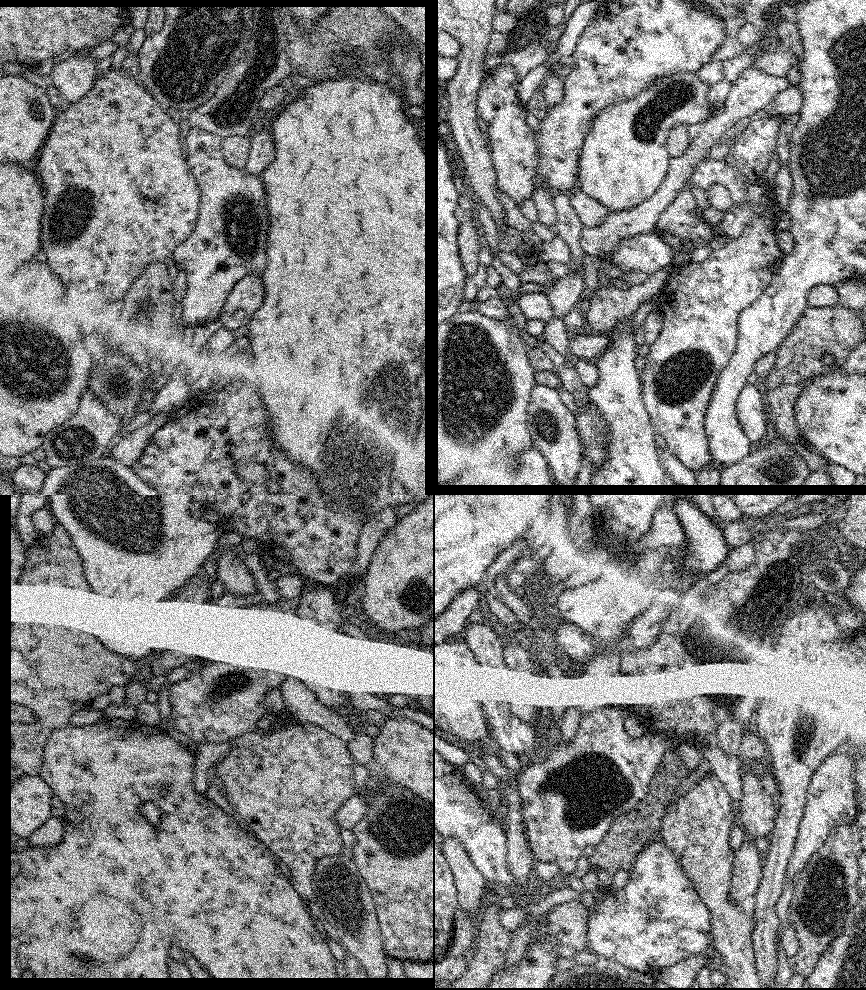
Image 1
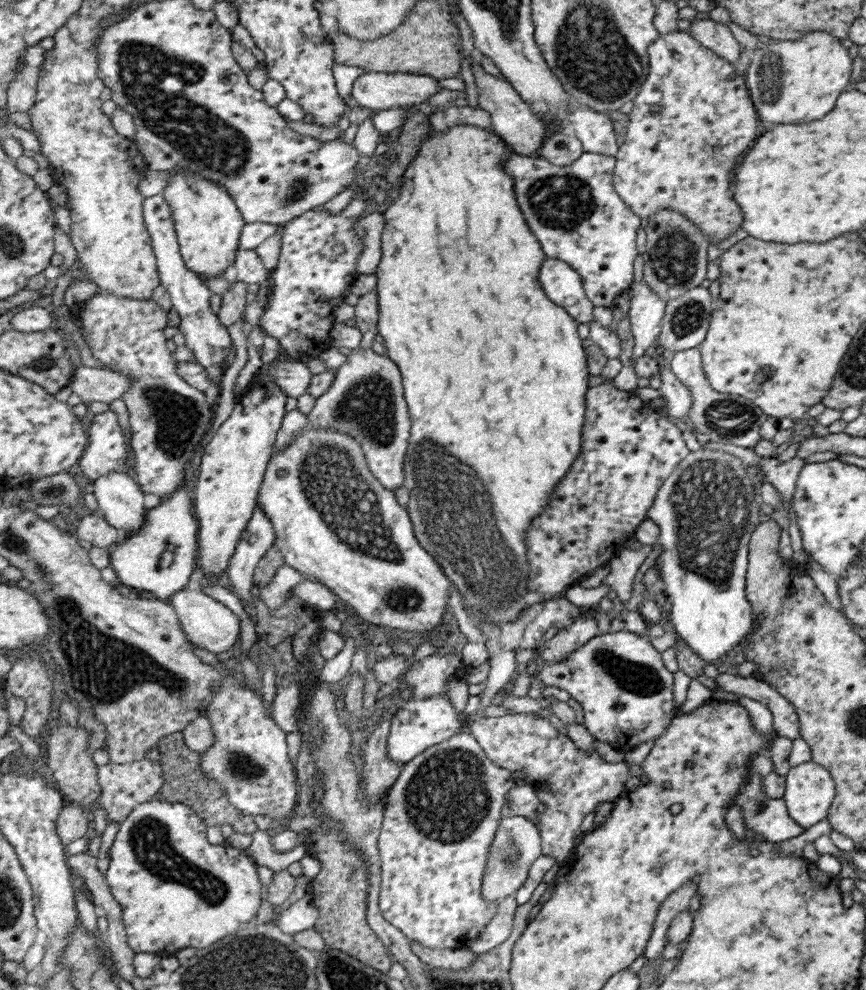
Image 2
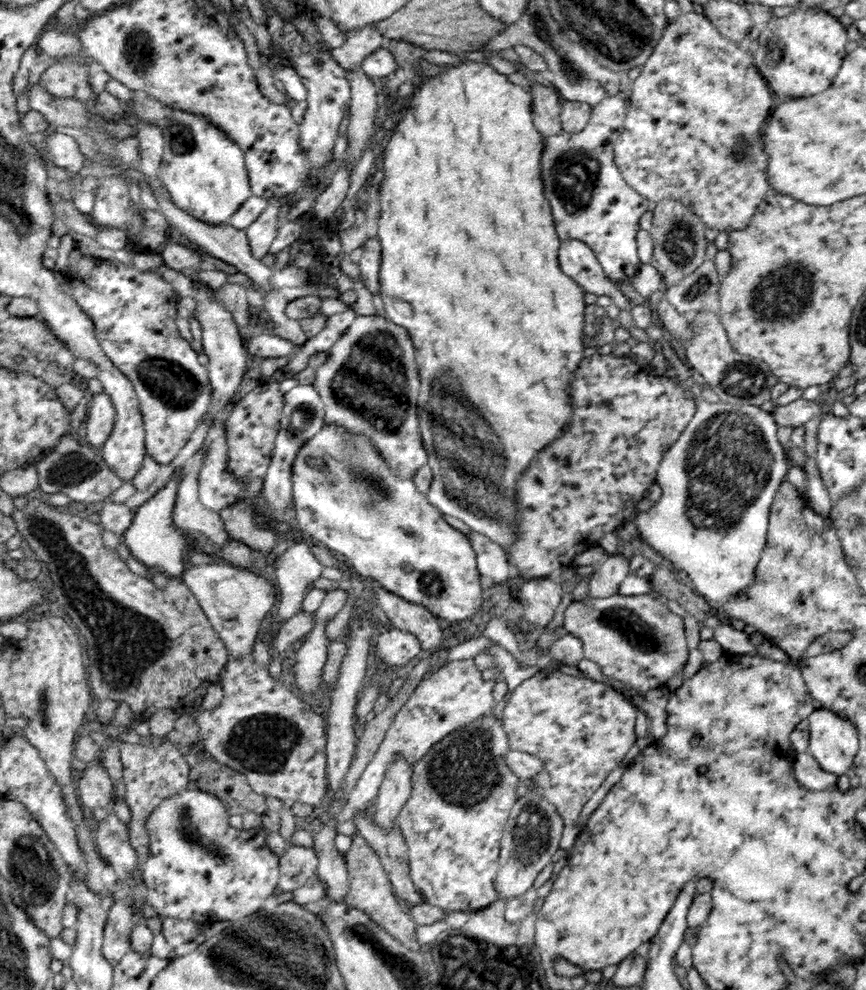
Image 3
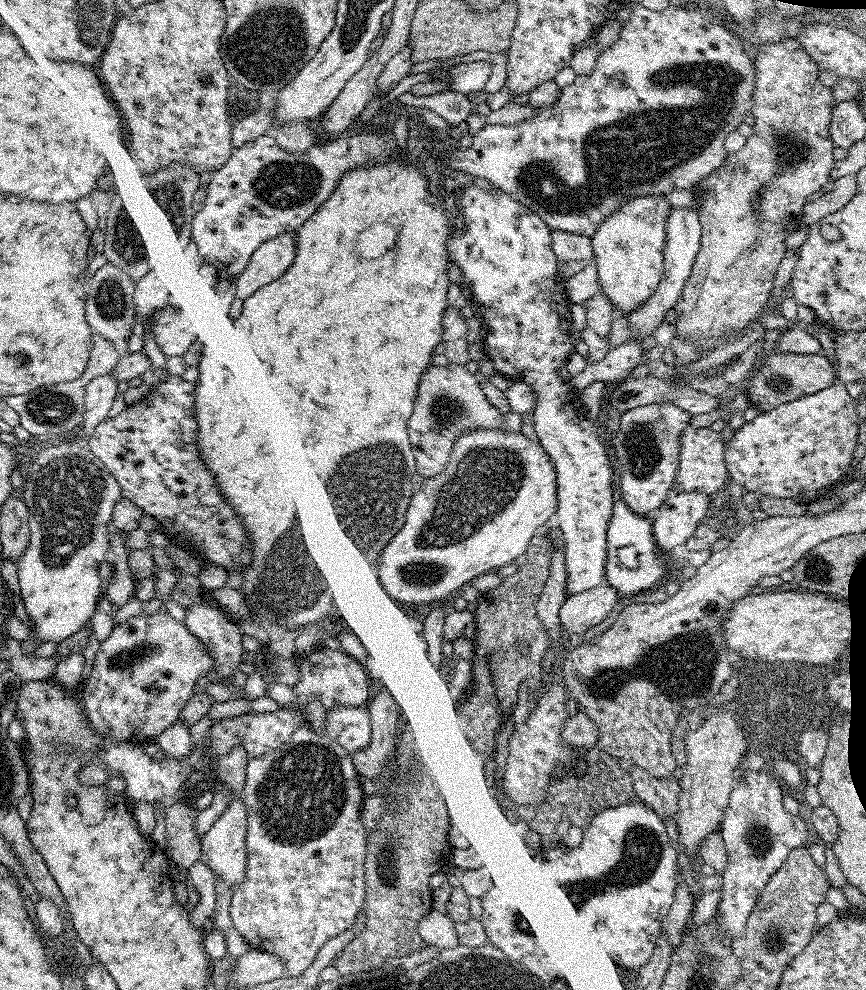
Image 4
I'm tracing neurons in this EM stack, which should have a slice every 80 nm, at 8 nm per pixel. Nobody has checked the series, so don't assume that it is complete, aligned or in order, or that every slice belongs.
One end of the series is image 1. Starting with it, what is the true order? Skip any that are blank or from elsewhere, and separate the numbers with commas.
1, 3, 2, 4

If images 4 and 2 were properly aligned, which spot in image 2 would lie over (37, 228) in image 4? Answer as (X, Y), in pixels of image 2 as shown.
(780, 262)

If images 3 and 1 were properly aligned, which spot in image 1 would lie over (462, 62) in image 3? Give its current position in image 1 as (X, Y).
(346, 88)

